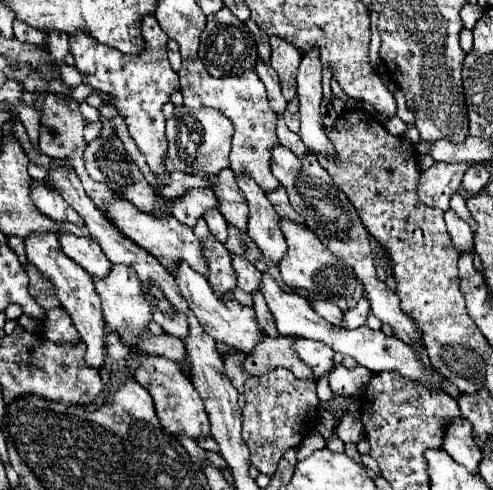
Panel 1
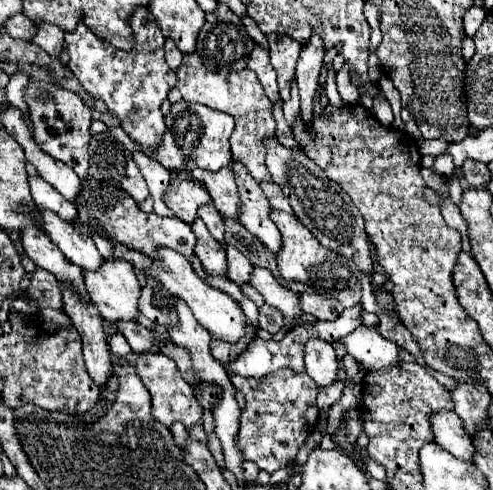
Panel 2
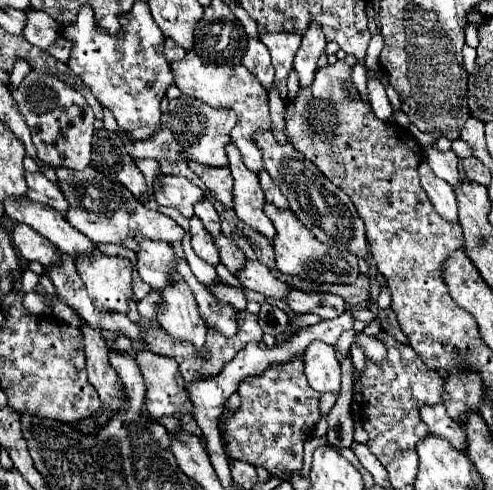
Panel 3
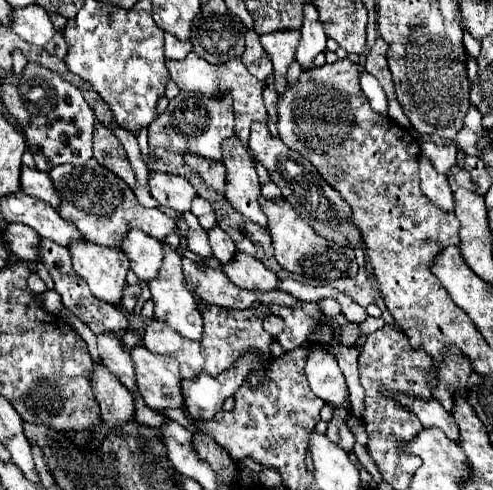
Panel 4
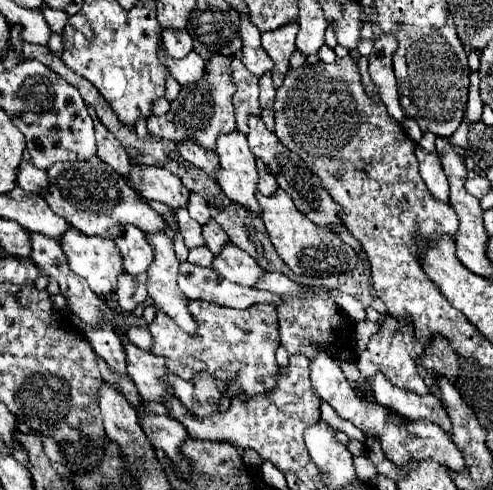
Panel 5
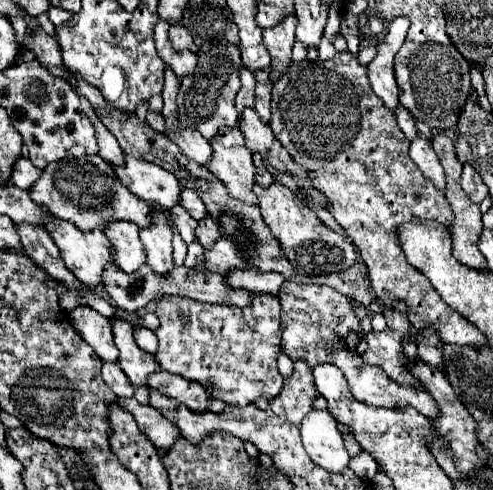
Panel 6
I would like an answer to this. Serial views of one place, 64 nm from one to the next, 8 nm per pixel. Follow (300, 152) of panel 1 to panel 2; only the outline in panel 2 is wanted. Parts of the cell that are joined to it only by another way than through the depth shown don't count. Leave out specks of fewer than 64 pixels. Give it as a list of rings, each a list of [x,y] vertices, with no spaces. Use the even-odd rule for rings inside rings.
[[[276,104],[276,106],[272,108],[272,114],[274,114],[274,120],[276,120],[276,138],[278,138],[278,142],[280,142],[280,144],[284,144],[286,148],[300,150],[302,146],[296,142],[292,128],[290,128],[290,126],[288,126],[288,122],[284,120],[282,104]]]

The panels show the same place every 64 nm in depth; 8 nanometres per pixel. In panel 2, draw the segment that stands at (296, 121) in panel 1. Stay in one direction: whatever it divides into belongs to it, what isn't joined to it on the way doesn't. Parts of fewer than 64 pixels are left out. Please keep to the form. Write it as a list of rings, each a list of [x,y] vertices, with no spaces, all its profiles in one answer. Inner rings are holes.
[[[292,82],[292,98],[288,102],[284,102],[282,108],[284,108],[284,116],[286,116],[288,124],[294,126],[296,116],[298,116],[298,88],[296,88],[296,82]]]

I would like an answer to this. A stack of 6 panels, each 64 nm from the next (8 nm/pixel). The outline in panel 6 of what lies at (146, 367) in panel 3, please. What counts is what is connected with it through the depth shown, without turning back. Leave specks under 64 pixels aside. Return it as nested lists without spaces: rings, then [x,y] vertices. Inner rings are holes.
[[[112,318],[112,330],[114,330],[114,340],[120,350],[120,368],[128,376],[134,388],[148,388],[148,376],[152,372],[160,370],[158,360],[154,360],[152,354],[144,352],[142,348],[136,346],[132,338],[132,324],[126,320]]]

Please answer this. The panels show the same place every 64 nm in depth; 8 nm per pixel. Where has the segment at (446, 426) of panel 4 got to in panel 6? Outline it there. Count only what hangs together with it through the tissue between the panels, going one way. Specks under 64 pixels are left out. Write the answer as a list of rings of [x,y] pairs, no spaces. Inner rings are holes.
[[[284,282],[280,294],[282,304],[282,350],[292,358],[304,358],[310,368],[316,364],[328,360],[330,364],[336,364],[350,386],[350,392],[356,396],[356,400],[362,400],[372,406],[384,406],[384,408],[416,408],[420,414],[436,420],[440,416],[440,408],[436,406],[436,400],[428,396],[426,390],[416,388],[404,388],[390,380],[382,368],[368,368],[362,362],[362,356],[356,352],[356,344],[360,338],[360,320],[356,318],[352,310],[352,300],[344,294],[318,284],[294,284]]]

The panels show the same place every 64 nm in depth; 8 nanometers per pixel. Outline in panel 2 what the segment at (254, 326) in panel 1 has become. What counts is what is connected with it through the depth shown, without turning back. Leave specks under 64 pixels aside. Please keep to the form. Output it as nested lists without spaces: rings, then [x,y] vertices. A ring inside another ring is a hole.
[[[160,248],[160,256],[154,260],[154,266],[150,268],[150,276],[154,276],[156,280],[160,280],[174,296],[182,298],[190,310],[194,312],[196,320],[218,340],[236,344],[244,338],[246,326],[248,326],[248,318],[244,316],[242,308],[236,304],[236,300],[228,294],[224,294],[218,288],[212,288],[210,284],[206,284],[192,268],[192,264],[180,256],[178,252],[172,252],[170,248]]]

